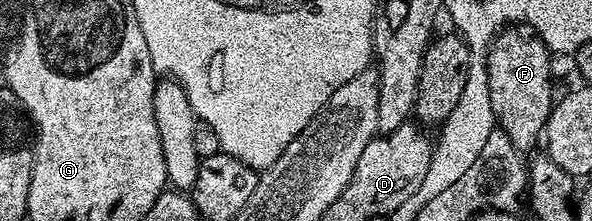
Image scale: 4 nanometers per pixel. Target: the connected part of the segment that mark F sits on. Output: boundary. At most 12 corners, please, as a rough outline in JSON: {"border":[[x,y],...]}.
{"border":[[530,26],[486,51],[497,129],[539,145],[555,106],[552,55]]}

